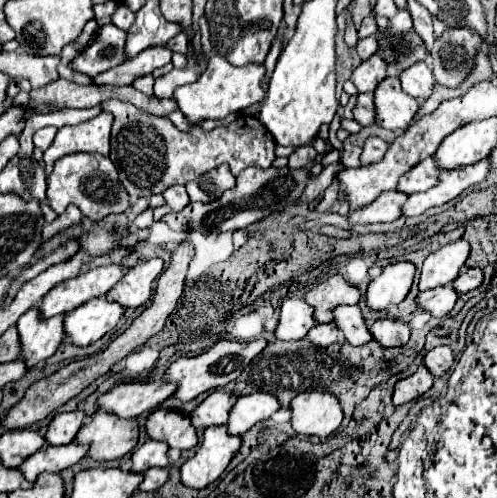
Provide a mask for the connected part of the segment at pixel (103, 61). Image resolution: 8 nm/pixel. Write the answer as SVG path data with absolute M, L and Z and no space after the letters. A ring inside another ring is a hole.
M113 24L101 26L97 30L97 36L91 40L91 44L75 56L75 60L71 64L73 70L89 74L89 76L97 76L97 74L125 62L125 58L123 58L125 38L127 38L127 32L119 30L117 26L113 26Z

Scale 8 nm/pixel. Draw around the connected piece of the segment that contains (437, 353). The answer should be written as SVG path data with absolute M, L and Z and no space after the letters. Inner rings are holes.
M437 346L437 348L433 348L433 350L429 350L425 354L423 362L425 362L427 370L435 378L439 378L439 376L443 376L443 374L447 374L451 370L451 366L455 362L455 356L453 356L453 352L451 352L449 346Z

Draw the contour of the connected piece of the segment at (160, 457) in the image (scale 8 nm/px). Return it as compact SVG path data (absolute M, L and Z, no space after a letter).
M147 440L143 446L135 448L135 452L131 454L131 460L133 460L131 470L145 472L145 470L149 470L153 466L167 466L169 464L167 450L169 450L169 446L165 442Z

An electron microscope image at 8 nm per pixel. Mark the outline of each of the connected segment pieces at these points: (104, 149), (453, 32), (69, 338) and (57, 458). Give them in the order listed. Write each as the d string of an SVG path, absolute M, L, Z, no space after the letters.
M101 112L99 116L95 116L83 124L61 128L57 132L53 144L43 152L45 174L49 174L53 170L53 164L67 154L97 152L97 154L109 156L111 124L113 124L113 116L107 112Z
M469 26L445 28L445 32L435 38L433 52L429 52L435 80L447 88L459 86L473 66L479 44L477 32L469 30Z
M105 296L93 298L85 302L85 306L79 306L77 310L65 314L63 342L73 346L89 346L113 330L121 314L123 308L119 304L107 302Z
M71 442L67 446L43 446L33 456L29 456L19 470L29 482L35 482L41 472L61 472L73 464L77 464L85 454L87 446L81 446L77 442Z

